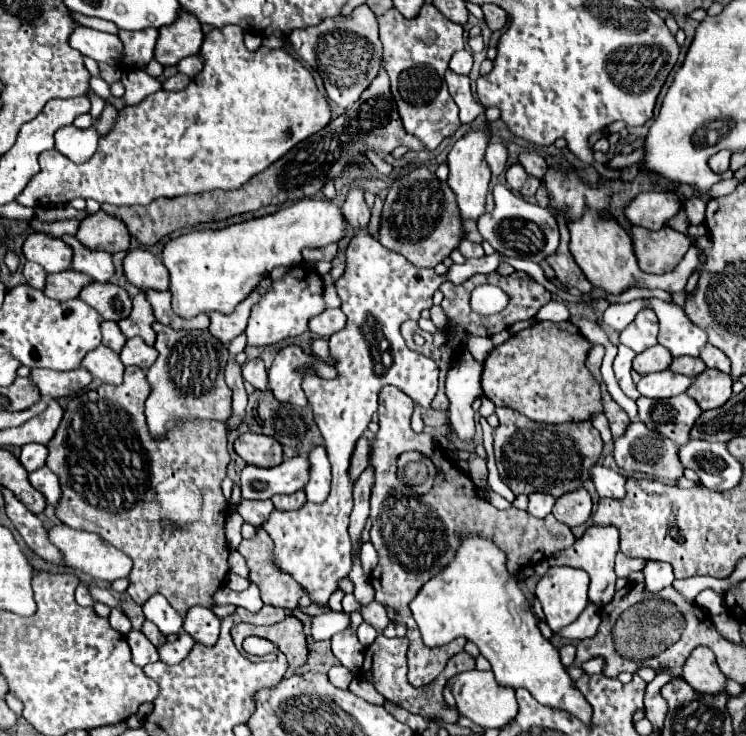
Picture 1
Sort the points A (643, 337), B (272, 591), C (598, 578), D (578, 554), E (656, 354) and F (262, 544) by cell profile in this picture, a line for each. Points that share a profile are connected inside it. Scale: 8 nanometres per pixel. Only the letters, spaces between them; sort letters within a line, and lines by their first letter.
A
B F
C D
E

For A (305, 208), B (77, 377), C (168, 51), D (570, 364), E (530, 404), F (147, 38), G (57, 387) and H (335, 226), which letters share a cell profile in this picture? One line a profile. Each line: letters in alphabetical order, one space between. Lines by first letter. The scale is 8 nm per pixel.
A H
B G
C
D E
F

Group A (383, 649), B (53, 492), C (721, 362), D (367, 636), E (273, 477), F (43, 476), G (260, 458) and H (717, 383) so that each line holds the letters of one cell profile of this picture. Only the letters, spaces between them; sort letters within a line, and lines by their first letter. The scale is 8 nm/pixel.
A
B F
C
D
E
G
H

